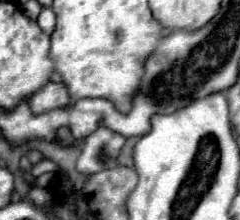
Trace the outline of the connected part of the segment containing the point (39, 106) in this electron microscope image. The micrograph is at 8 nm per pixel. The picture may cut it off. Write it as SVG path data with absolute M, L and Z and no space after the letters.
M47 82L41 90L37 90L31 96L31 108L37 114L59 108L59 106L67 106L69 102L71 102L71 96L63 82Z

